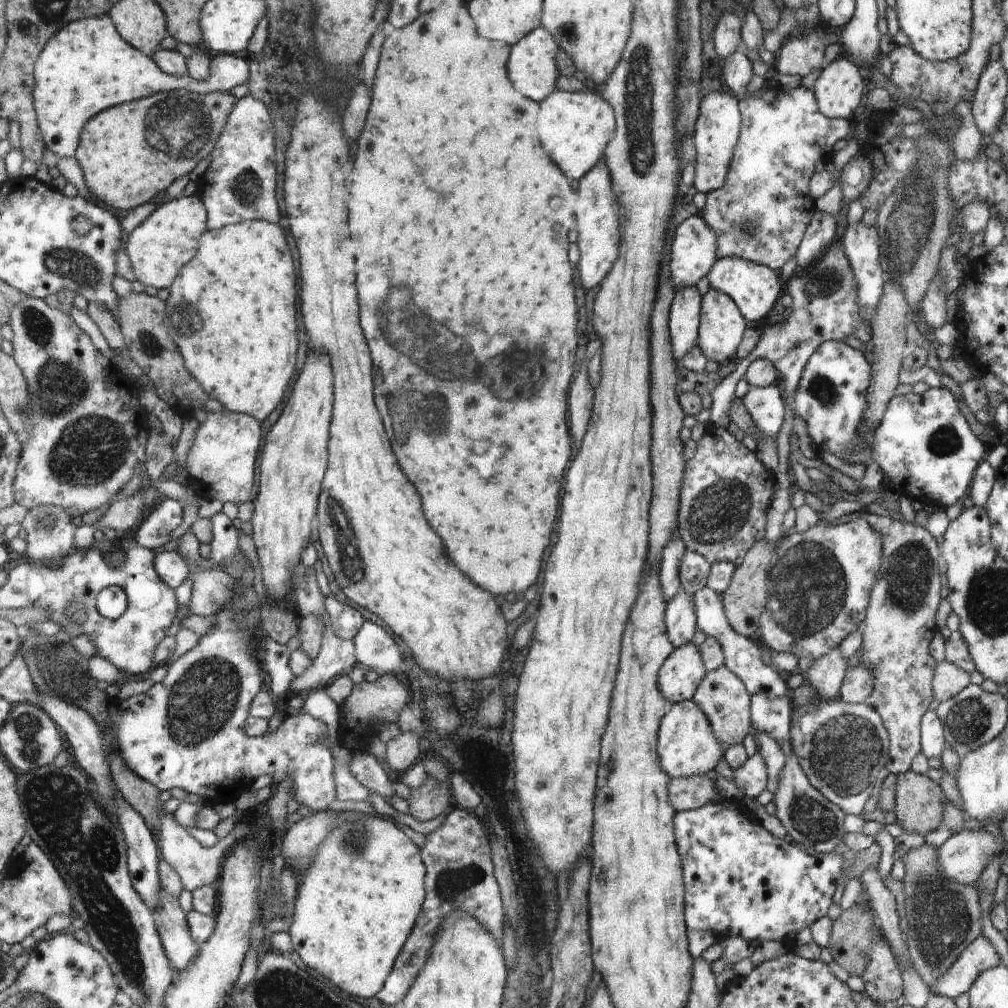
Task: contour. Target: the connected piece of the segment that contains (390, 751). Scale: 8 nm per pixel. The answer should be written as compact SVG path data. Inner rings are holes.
M400 732L386 744L385 765L389 772L397 775L415 764L420 756L418 738L414 732Z

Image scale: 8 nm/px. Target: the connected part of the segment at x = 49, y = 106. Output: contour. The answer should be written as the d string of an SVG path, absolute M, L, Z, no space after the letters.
M111 15L71 22L48 42L36 65L35 105L47 146L60 157L76 157L87 124L105 110L160 92L230 92L248 82L246 60L236 54L213 54L211 59L212 76L204 82L191 74L168 74L154 57L132 46L120 34Z

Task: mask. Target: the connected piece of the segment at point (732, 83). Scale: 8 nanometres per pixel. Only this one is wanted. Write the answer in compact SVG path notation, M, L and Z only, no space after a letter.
M732 52L730 58L721 62L723 81L727 84L729 91L735 95L738 100L747 96L746 84L750 84L753 71L752 63L740 52Z

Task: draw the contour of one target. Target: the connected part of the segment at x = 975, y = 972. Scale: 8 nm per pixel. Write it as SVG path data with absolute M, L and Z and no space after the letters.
M980 934L954 961L954 964L934 980L930 986L932 995L940 995L948 998L958 998L960 994L968 992L972 983L982 972L1000 965L1000 956L992 942Z

